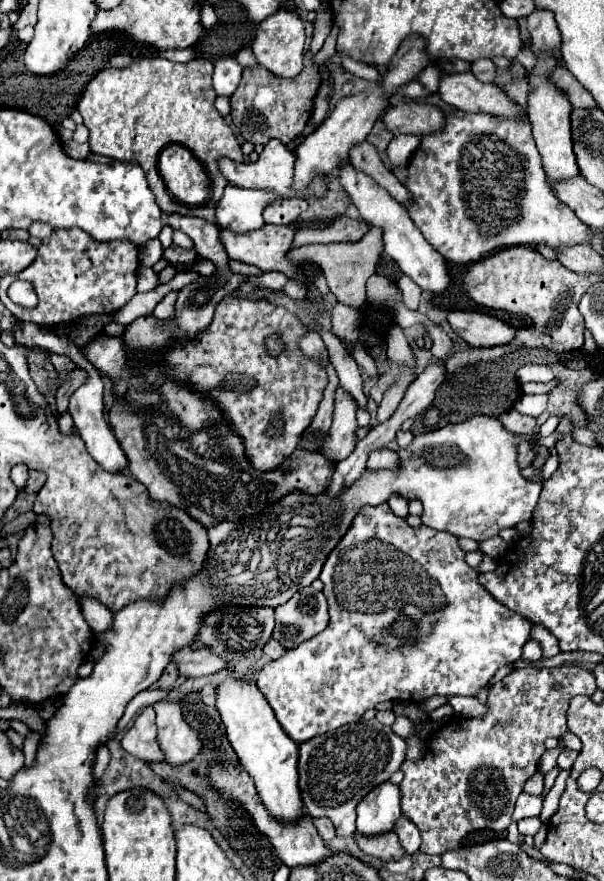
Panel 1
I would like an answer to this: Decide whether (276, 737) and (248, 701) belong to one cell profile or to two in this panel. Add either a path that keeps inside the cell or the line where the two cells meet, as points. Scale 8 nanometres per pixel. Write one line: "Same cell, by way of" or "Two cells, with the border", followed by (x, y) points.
Same cell, by way of (266, 716)

